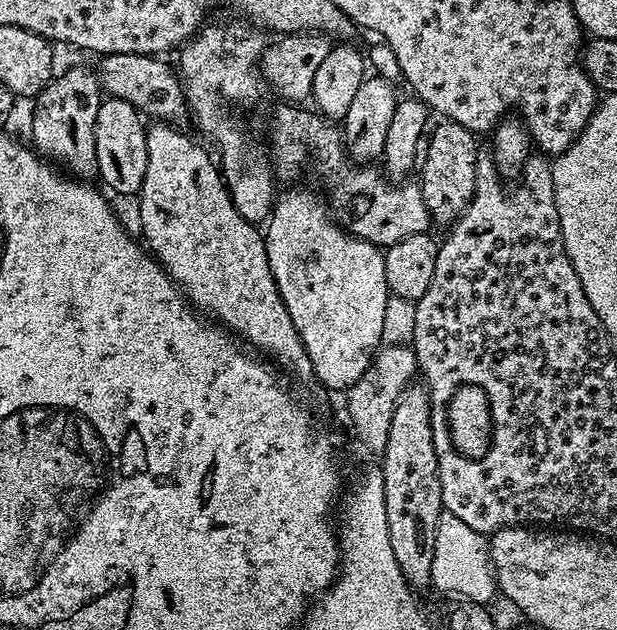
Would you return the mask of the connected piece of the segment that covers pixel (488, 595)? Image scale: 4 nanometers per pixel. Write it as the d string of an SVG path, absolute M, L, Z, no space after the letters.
M445 511L440 513L440 529L436 532L431 587L456 596L452 598L473 600L485 606L491 605L492 595L495 597L498 592L485 533L470 530L462 518L454 518L454 514Z

